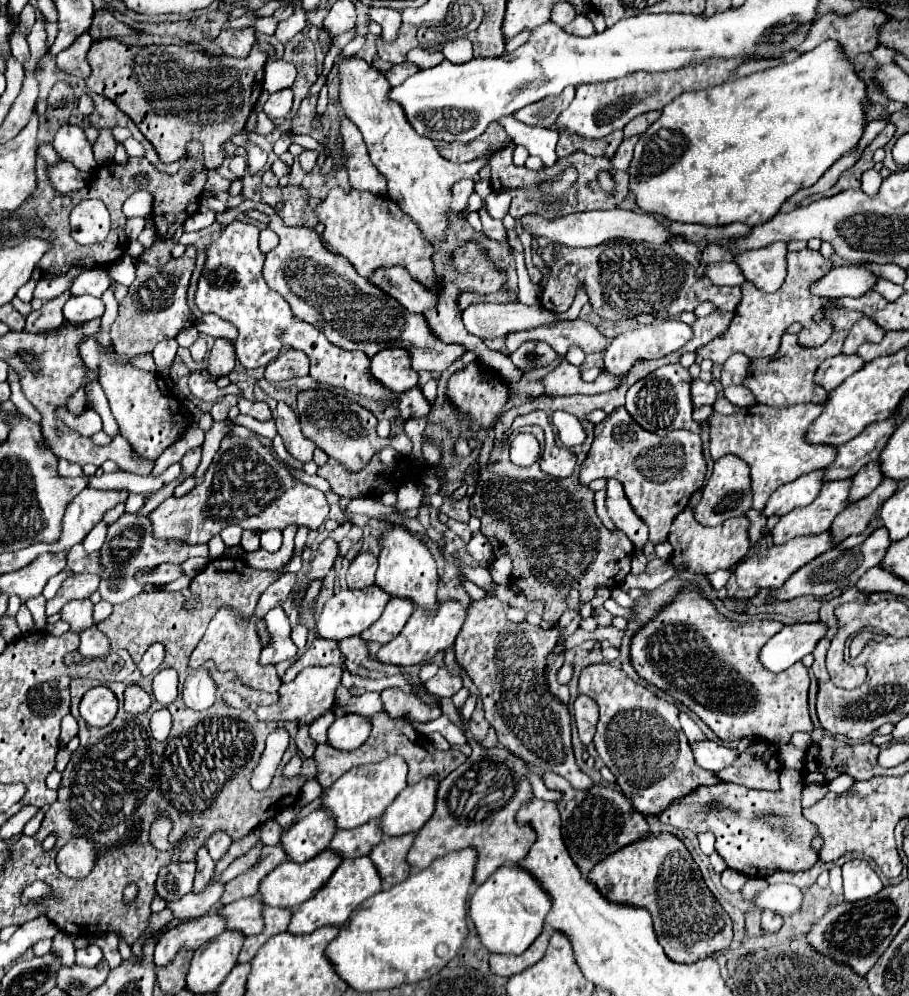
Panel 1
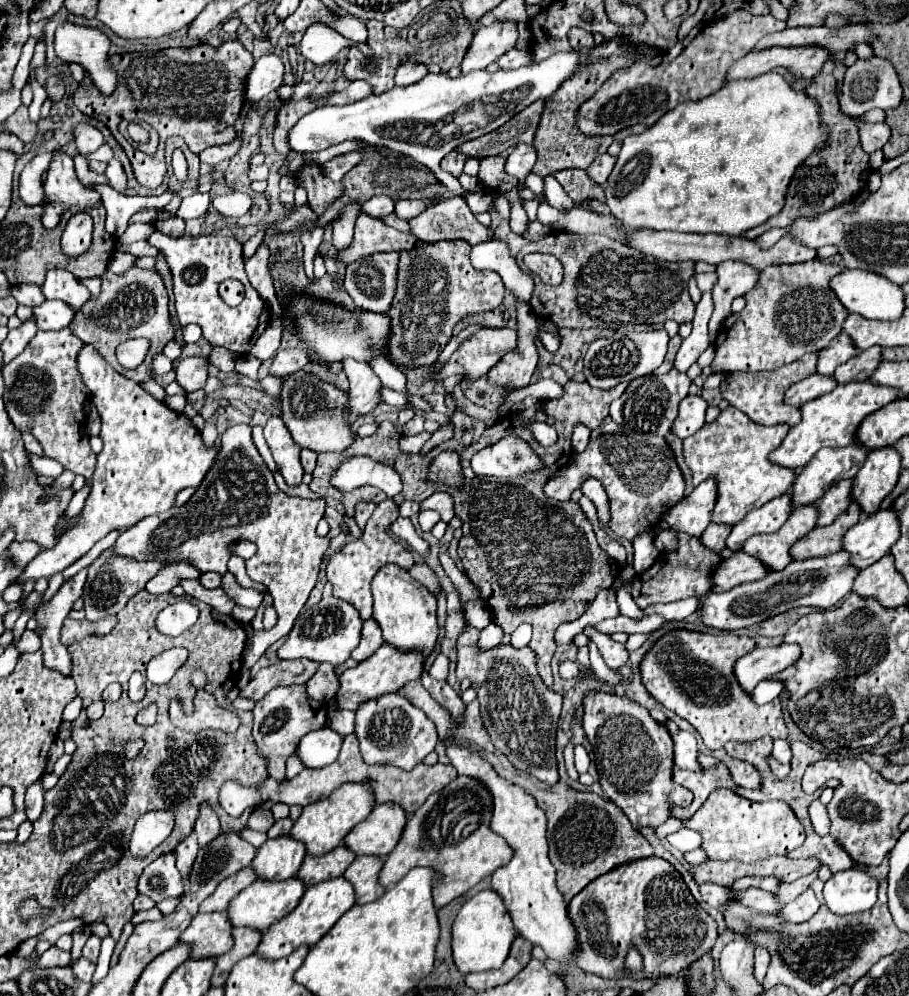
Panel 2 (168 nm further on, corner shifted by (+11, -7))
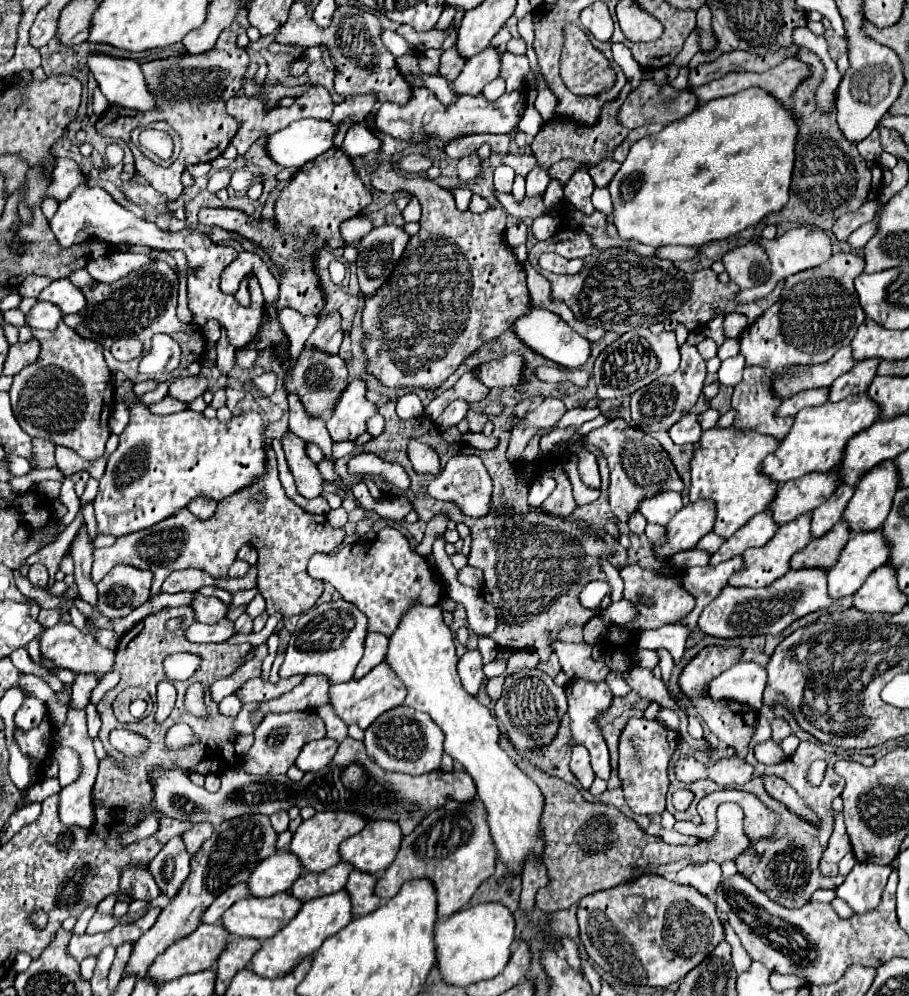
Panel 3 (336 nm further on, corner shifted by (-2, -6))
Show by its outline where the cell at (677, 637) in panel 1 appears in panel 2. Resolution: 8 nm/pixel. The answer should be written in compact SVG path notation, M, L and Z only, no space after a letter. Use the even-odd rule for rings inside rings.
M670 630L658 638L640 662L642 684L668 710L688 720L710 750L724 748L728 740L754 742L762 736L788 738L782 700L758 706L734 678L734 662L756 648L756 640L744 634L712 636L692 630Z

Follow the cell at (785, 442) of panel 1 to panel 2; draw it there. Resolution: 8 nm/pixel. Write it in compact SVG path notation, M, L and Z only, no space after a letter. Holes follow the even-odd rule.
M728 406L720 412L720 416L704 424L702 430L694 432L684 440L684 458L694 474L694 486L698 486L708 476L716 476L718 480L718 502L714 508L712 522L718 524L738 524L750 510L760 508L768 500L782 496L790 490L790 482L796 478L796 470L786 470L786 466L774 466L768 456L774 448L780 446L782 438L786 438L790 426L758 426L750 422L746 414Z

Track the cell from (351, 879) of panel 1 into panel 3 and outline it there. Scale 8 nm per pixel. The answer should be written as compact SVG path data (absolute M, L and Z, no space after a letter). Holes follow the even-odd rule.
M343 889L339 893L331 893L327 897L307 901L301 905L299 913L289 921L287 927L283 927L277 935L261 943L259 951L255 953L255 959L251 959L251 969L267 979L283 977L285 973L291 973L291 969L295 969L299 961L313 955L327 937L339 933L349 921L351 921L351 899Z

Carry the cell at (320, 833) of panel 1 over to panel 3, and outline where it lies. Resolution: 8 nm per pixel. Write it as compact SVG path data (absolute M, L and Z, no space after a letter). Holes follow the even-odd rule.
M281 849L257 865L247 879L247 887L253 897L271 897L287 891L301 873L303 869L299 859L293 853Z

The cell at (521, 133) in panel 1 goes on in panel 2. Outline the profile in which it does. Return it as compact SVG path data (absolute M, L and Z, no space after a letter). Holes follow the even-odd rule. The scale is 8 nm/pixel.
M554 176L544 178L544 196L546 196L548 204L554 208L560 208L560 210L574 208L574 202L566 196L564 188L558 184L558 180Z

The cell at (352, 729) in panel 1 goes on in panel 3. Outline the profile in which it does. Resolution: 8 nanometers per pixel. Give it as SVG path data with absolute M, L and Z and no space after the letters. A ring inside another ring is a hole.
M327 737L319 739L319 741L311 741L311 743L307 743L307 745L301 749L295 765L297 765L303 773L315 773L315 771L323 769L323 767L327 765L327 761L333 759L337 747L339 747L339 743L335 743L335 741L327 739Z

